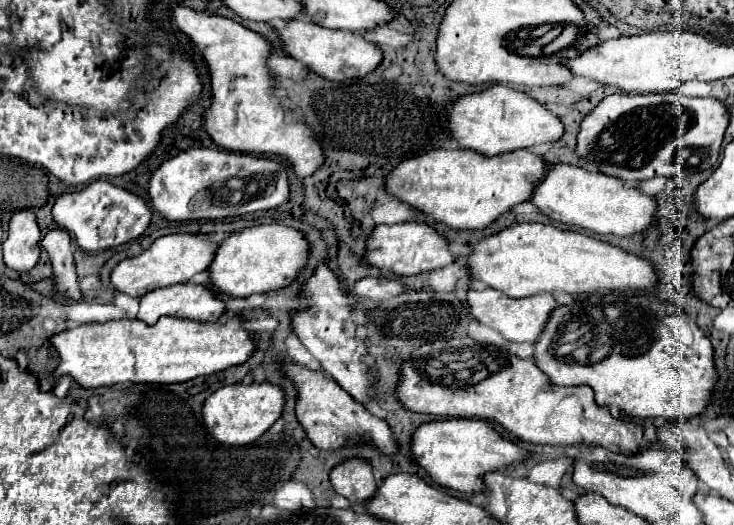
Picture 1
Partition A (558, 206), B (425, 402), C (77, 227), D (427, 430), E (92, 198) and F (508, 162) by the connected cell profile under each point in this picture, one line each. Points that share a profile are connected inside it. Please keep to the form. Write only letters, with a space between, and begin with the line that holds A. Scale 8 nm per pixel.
A
B
C E
D
F

